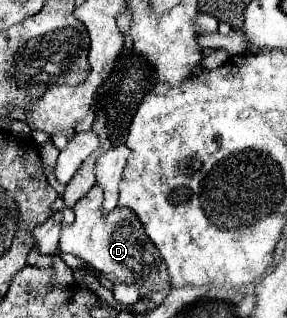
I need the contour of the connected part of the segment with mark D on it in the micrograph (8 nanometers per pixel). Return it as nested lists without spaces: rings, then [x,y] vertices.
[[[94,185],[72,209],[76,219],[72,225],[64,227],[60,237],[62,253],[72,253],[80,257],[88,267],[98,273],[112,273],[114,277],[138,277],[138,285],[160,287],[160,291],[170,291],[170,277],[166,263],[162,261],[156,245],[144,233],[144,227],[136,213],[128,207],[118,207],[112,213],[102,211],[104,191]]]

